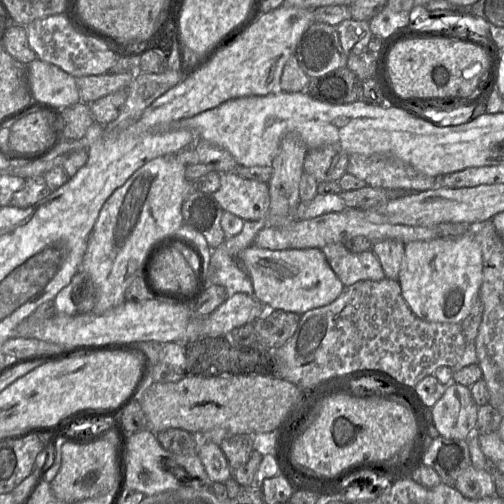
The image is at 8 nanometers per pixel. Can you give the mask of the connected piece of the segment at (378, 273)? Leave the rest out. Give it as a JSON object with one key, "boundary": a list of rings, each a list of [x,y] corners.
{"boundary":[[[343,243],[328,244],[321,248],[326,259],[345,287],[358,281],[379,281],[385,273],[373,251],[349,251]]]}

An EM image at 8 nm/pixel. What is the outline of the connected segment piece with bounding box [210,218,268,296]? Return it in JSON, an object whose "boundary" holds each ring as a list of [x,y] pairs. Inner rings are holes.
{"boundary":[[[267,218],[256,221],[245,221],[242,231],[211,251],[213,284],[224,286],[229,296],[244,293],[254,296],[250,277],[237,266],[238,254],[246,247],[253,245],[258,232],[267,223]]]}

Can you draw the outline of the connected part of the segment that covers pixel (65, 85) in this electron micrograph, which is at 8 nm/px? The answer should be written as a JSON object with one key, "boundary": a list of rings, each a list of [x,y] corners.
{"boundary":[[[36,58],[27,65],[31,96],[57,109],[80,102],[75,77],[59,67]]]}

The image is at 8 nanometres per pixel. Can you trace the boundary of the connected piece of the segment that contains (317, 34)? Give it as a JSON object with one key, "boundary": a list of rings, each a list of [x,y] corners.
{"boundary":[[[314,22],[301,37],[295,52],[300,67],[309,77],[320,77],[347,65],[337,29]]]}

